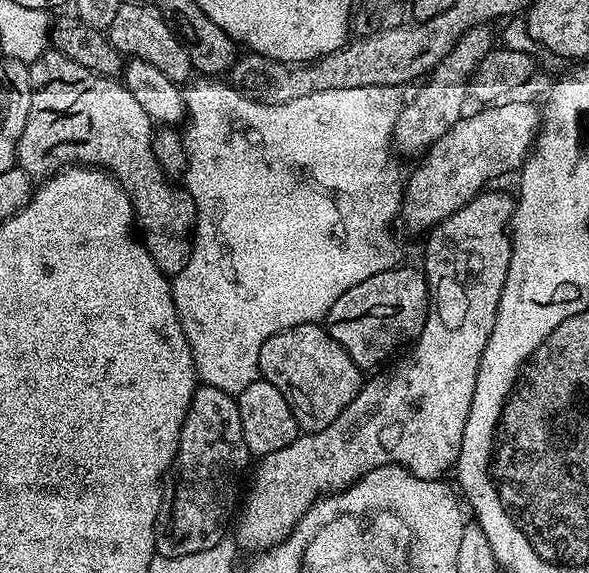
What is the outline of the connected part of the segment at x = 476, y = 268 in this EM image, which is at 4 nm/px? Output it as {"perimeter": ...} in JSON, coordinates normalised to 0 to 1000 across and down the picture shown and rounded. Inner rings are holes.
{"perimeter":[[[818,335],[808,346],[800,347],[791,360],[779,363],[779,370],[772,370],[766,377],[759,377],[759,384],[752,384],[744,394],[737,394],[727,403],[722,422],[722,464],[718,462],[718,476],[723,492],[728,494],[732,508],[732,539],[727,551],[722,553],[722,571],[715,576],[715,585],[699,599],[696,614],[689,625],[676,623],[659,642],[649,644],[649,653],[635,651],[633,661],[621,665],[611,684],[603,691],[603,698],[596,698],[596,705],[589,705],[589,712],[582,712],[582,719],[576,719],[576,726],[569,733],[562,733],[562,740],[555,740],[555,747],[548,747],[540,757],[513,756],[494,775],[487,775],[487,782],[474,782],[474,789],[460,789],[455,796],[441,801],[435,808],[433,818],[428,822],[430,843],[421,848],[413,862],[413,881],[406,890],[406,902],[399,911],[399,925],[402,918],[402,932],[399,930],[399,944],[411,962],[430,960],[428,963],[445,963],[469,953],[470,948],[482,942],[491,934],[491,927],[509,911],[509,904],[520,897],[531,878],[540,869],[567,860],[574,855],[584,855],[589,848],[598,848],[621,827],[637,817],[650,817],[652,813],[684,813],[689,815],[698,827],[706,827],[718,834],[732,834],[737,838],[754,836],[756,825],[767,822],[776,812],[776,798],[783,787],[786,775],[786,754],[793,747],[793,726],[800,719],[800,698],[806,691],[806,663],[813,649],[813,635],[820,621],[820,607],[827,607],[827,593],[834,586],[834,579],[840,572],[840,551],[847,538],[847,524],[854,510],[854,496],[861,489],[861,475],[864,473],[864,455],[868,454],[866,394],[871,386],[871,370],[874,353],[869,344],[864,346],[857,339],[830,339],[832,335]]]}

